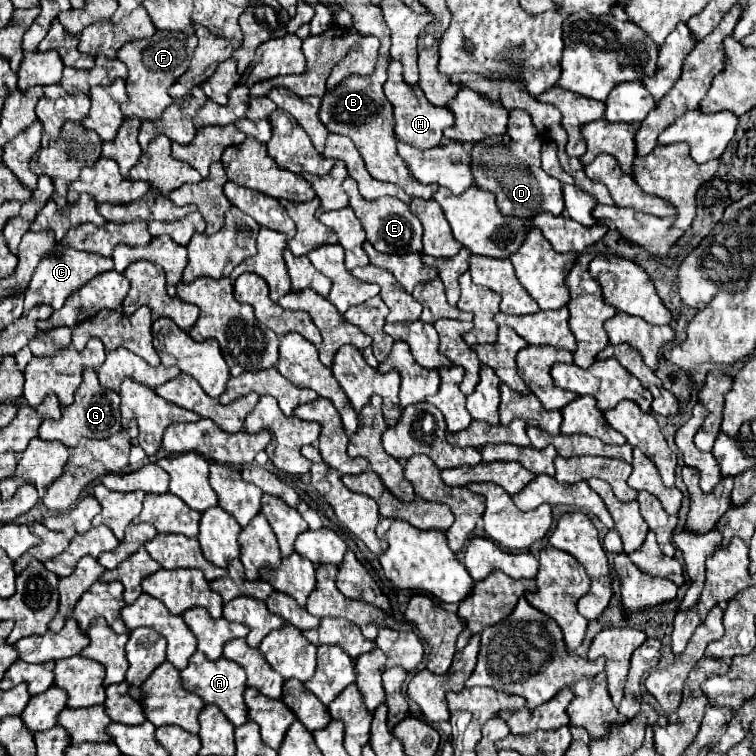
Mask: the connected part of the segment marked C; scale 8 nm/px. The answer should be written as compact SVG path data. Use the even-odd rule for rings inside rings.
M60 246L58 250L50 252L46 258L40 260L40 264L38 264L38 268L32 276L32 282L26 290L26 296L24 296L24 312L28 312L32 306L38 306L38 304L48 304L54 310L58 310L58 308L62 308L66 298L76 288L80 288L82 284L86 284L94 276L108 272L108 270L112 270L112 258L98 256L98 254L92 254L92 252L80 252L80 250L74 250L74 248L68 248L68 246ZM32 284L38 284L38 286L32 288Z

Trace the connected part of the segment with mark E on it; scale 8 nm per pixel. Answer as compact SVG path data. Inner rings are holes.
M346 178L342 188L348 192L350 206L356 212L356 218L362 222L362 226L368 234L368 242L376 250L380 250L384 254L410 254L410 252L420 252L422 250L422 224L410 212L408 204L404 204L398 198L392 198L392 196L382 196L378 200L368 202L360 196L354 178Z

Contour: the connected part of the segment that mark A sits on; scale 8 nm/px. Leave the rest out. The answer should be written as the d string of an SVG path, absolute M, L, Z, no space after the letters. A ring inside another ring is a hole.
M194 652L188 666L180 672L182 674L182 684L186 690L202 696L206 704L218 704L220 710L226 714L226 718L234 724L240 726L248 720L246 712L248 706L244 702L244 690L246 690L246 672L240 664L230 662L228 658L218 658L218 660L208 660L202 652Z

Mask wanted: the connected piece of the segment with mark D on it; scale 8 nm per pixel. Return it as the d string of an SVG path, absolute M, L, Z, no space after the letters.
M512 110L506 136L492 136L472 144L472 172L476 186L496 194L498 208L504 216L518 216L530 220L538 212L562 214L564 194L562 184L548 176L540 166L540 136L530 116L522 110Z

